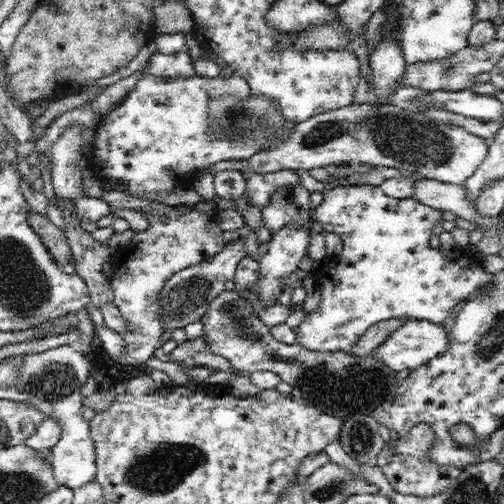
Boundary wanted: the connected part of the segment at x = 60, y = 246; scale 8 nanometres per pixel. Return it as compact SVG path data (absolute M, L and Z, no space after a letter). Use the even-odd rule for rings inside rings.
M30 212L30 225L35 233L41 238L48 254L50 254L53 263L59 266L76 265L76 255L67 241L65 232L60 226L56 226L46 216L40 216Z

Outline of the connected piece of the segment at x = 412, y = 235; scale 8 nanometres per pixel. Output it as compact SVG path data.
M378 185L337 186L333 189L325 190L323 194L324 200L314 211L313 218L318 226L322 226L322 228L326 229L326 232L335 232L342 237L343 249L338 254L326 256L313 273L314 282L316 283L314 288L320 292L320 302L318 302L318 306L309 312L306 318L300 323L299 332L297 333L297 343L306 350L320 354L347 354L356 344L359 336L369 326L375 325L378 321L390 321L391 319L401 319L402 322L409 320L425 320L433 322L434 324L441 324L444 319L451 316L451 310L458 301L470 297L470 294L476 292L478 287L491 281L493 274L482 266L482 259L480 256L475 255L473 252L470 254L466 253L461 247L453 247L451 250L444 250L444 248L434 248L434 246L432 246L432 242L430 242L430 238L432 238L432 228L434 228L435 222L442 218L442 212L431 206L425 205L420 202L420 200L412 198L404 200L390 198Z

